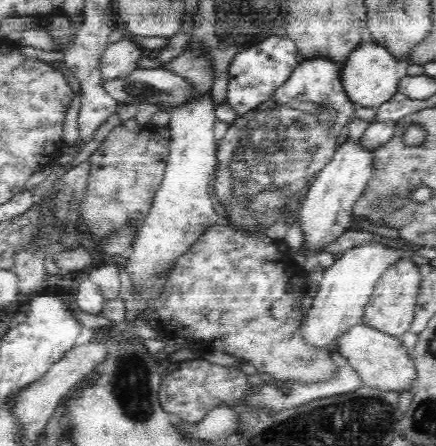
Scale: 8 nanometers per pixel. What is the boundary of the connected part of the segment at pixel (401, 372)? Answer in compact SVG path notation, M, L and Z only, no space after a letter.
M364 321L344 330L333 342L333 350L348 360L349 366L357 371L364 385L408 390L417 380L414 361L409 355L410 351L402 345L399 336L387 334Z

